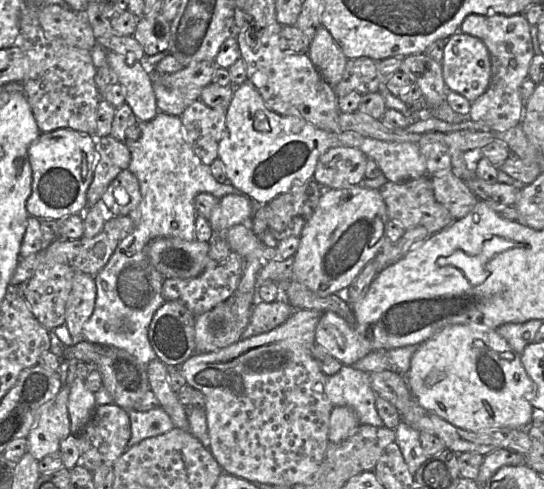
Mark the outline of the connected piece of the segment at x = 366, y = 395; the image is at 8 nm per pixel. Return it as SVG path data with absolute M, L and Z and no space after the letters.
M342 365L332 376L327 376L328 397L335 406L353 409L360 424L384 427L376 409L376 393L370 384L370 373Z

